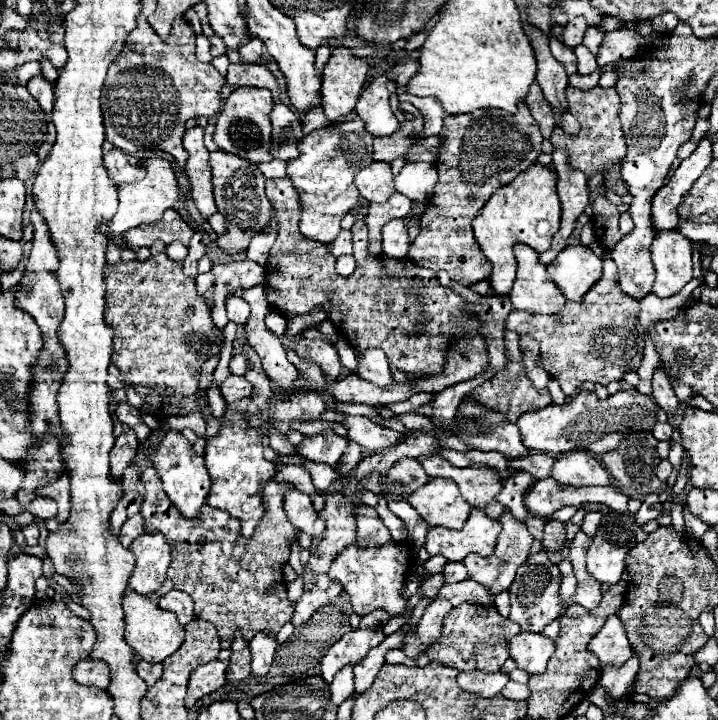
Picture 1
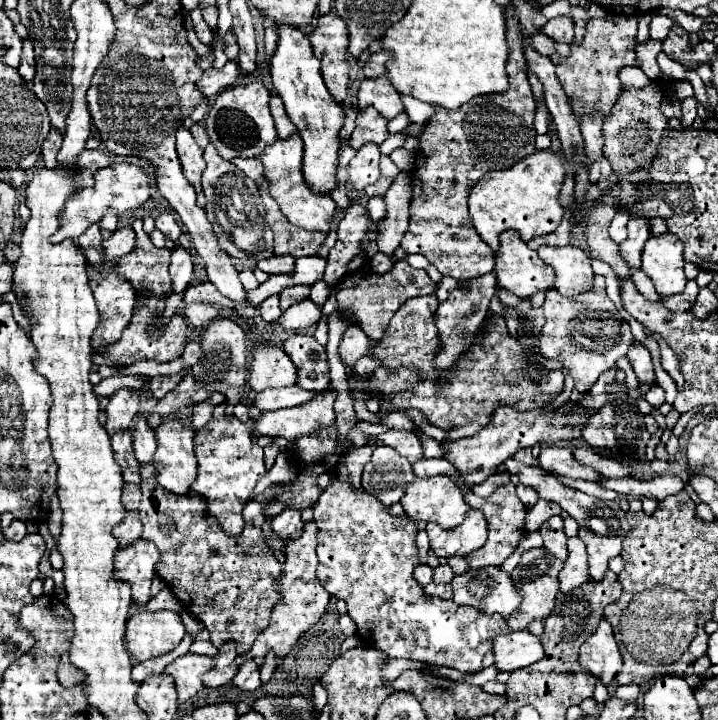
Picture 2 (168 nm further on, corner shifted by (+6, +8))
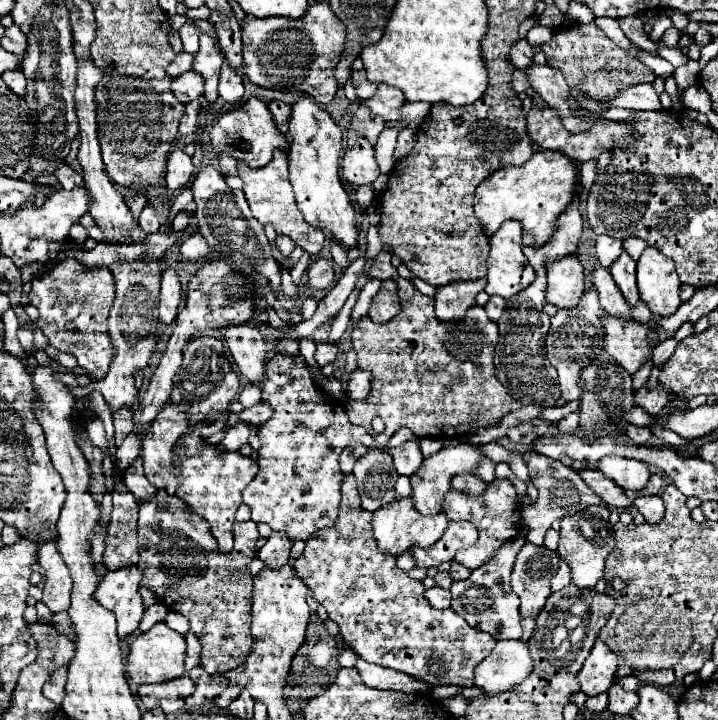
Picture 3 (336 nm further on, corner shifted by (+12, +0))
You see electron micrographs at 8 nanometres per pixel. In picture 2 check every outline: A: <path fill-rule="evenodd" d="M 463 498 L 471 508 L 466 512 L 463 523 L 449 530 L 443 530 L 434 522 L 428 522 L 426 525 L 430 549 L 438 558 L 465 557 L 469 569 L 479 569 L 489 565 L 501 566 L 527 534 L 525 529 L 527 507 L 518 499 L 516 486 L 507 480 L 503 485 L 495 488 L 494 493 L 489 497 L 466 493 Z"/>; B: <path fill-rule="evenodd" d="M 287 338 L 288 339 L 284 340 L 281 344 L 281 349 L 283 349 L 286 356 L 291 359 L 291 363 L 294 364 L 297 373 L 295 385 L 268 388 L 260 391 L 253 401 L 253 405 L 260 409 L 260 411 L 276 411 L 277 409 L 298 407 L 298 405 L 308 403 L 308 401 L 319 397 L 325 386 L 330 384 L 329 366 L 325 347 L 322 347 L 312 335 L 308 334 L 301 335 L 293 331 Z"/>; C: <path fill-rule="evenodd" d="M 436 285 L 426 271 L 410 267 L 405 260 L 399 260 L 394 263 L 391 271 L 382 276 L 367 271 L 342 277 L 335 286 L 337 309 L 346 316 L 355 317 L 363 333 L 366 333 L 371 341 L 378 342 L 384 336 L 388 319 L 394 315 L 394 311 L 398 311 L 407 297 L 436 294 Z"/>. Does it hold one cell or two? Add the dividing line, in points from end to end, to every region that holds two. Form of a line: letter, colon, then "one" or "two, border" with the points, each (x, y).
A: two, border (471, 509), (478, 509), (484, 516), (487, 534), (485, 542), (481, 546), (464, 556)
B: two, border (295, 383), (306, 390), (320, 392)
C: one

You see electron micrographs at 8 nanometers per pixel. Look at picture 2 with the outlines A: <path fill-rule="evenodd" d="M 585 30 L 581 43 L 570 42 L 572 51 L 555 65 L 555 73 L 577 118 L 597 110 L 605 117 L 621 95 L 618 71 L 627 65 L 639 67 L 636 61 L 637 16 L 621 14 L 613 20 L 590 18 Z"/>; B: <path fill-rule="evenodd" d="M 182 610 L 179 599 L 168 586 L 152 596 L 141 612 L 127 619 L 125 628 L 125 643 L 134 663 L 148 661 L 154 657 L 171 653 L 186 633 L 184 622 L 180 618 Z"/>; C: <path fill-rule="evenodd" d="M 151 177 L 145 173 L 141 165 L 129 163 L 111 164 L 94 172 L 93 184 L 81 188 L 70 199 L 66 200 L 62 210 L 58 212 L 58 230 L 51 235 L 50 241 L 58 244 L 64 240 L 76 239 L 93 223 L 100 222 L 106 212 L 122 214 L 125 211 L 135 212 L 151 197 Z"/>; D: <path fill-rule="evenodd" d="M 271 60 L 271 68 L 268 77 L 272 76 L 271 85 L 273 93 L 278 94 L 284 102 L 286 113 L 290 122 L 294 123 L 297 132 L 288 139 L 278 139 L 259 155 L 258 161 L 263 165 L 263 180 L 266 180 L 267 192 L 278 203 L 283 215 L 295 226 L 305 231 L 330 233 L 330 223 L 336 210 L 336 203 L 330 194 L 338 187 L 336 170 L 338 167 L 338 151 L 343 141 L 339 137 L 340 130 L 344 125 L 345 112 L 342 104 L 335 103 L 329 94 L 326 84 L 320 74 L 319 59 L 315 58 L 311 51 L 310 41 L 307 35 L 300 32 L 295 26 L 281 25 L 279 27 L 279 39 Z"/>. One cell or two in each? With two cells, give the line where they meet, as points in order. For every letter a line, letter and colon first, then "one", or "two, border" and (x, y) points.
A: one
B: two, border (144, 607), (148, 611), (166, 609), (179, 614)
C: one
D: two, border (297, 132), (302, 142), (300, 164), (305, 185), (316, 194), (326, 194), (329, 196)

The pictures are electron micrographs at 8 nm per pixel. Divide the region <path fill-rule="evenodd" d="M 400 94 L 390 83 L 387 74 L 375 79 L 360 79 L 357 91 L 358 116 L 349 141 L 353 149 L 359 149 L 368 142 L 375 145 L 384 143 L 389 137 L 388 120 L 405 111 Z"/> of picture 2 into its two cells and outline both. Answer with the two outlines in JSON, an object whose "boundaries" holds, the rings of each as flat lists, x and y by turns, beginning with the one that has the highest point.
{"boundaries":[[[387,74,380,75,374,78,360,79,359,91,357,91,357,100,359,109,366,109,366,107,374,107,380,115,386,120,394,119,399,113,405,111,404,104,401,101,400,92,390,83]],[[366,107,357,111,356,127,350,137,350,145,353,149,359,149,364,143,381,145,389,137,386,120,383,115,375,111,374,107]]]}

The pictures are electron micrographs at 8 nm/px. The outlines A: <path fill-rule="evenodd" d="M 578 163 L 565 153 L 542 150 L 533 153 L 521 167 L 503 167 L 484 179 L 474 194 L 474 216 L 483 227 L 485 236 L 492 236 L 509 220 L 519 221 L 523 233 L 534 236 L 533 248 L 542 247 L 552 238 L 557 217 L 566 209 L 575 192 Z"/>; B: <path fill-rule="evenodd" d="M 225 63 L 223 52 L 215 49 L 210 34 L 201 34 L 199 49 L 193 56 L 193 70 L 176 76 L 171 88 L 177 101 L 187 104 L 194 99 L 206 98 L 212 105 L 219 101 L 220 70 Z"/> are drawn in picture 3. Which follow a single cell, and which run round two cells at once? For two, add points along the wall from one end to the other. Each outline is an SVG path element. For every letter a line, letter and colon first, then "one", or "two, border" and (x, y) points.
A: one
B: two, border (192, 70), (204, 81), (202, 91), (204, 97)

